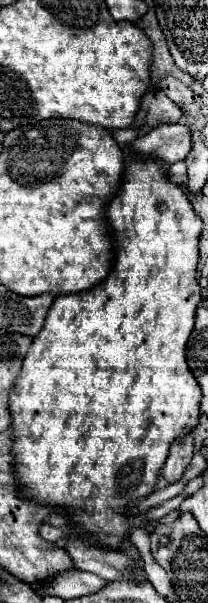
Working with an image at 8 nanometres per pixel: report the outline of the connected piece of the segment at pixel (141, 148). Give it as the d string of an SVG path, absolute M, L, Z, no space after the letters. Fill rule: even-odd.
M164 124L146 136L136 138L130 144L130 152L158 158L162 164L174 164L178 160L184 160L184 156L190 152L192 136L186 126L182 124Z

